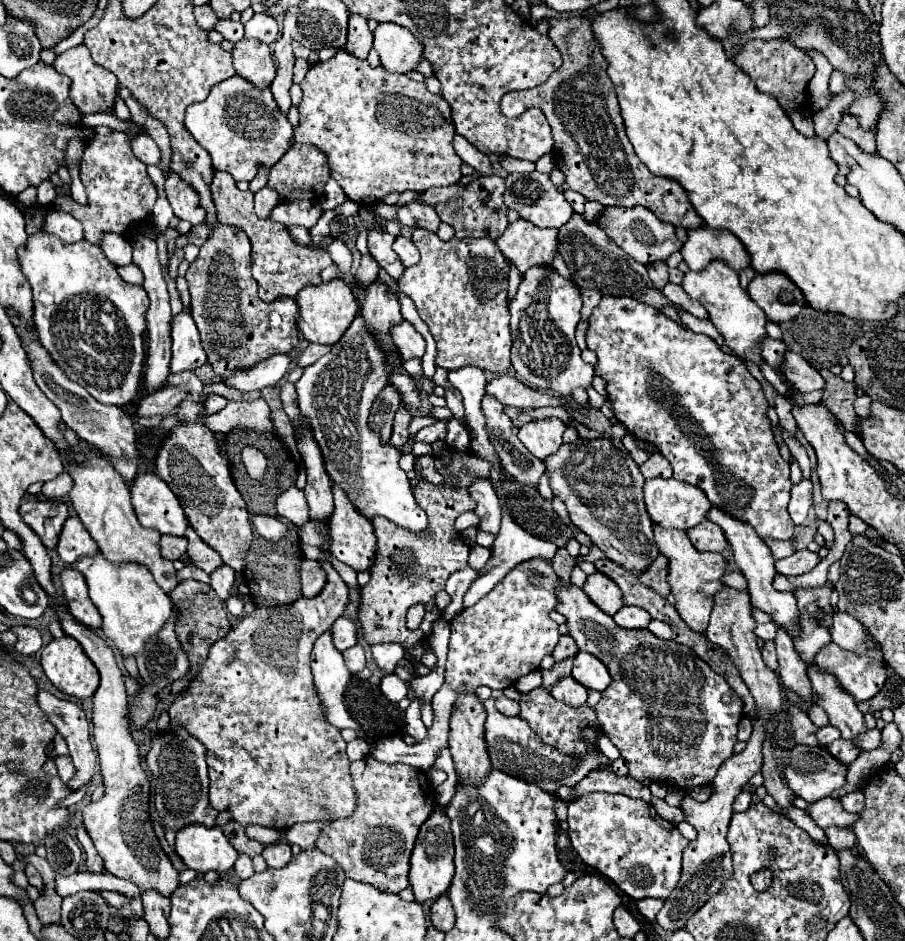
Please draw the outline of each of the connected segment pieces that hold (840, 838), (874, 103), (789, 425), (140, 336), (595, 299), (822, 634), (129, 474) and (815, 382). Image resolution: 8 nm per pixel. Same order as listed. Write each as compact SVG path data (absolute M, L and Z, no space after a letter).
M827 828L825 830L827 838L829 838L829 844L835 848L835 850L841 850L841 848L851 848L851 850L857 850L857 840L855 840L855 834L847 828Z
M855 78L853 82L847 82L847 86L857 94L849 112L859 120L863 130L875 132L875 122L879 120L881 112L879 98L869 90L869 84L863 84L863 78Z
M777 394L777 398L775 398L775 410L777 410L777 416L779 416L781 426L795 436L797 424L795 424L795 418L793 418L793 414L791 414L791 404L789 404L789 400Z
M43 230L27 238L27 246L19 250L19 264L33 290L35 328L39 342L43 348L47 348L47 352L51 352L55 364L59 364L69 380L81 384L101 404L123 406L131 402L139 394L147 358L147 290L143 290L143 286L127 284L117 274L117 266L107 260L101 248L89 244L87 240L61 244L55 236L49 236Z
M581 288L581 296L583 296L583 308L581 308L581 320L587 320L591 314L591 308L595 308L601 300L601 294L595 290L587 290Z
M801 614L801 626L803 626L803 636L795 638L793 642L799 656L805 662L811 662L815 654L831 642L831 634L827 628L815 624L815 620L811 620L811 616L805 616L805 614Z
M109 458L109 460L111 460L111 464L115 466L115 470L117 470L127 482L131 482L131 480L135 478L137 466L135 466L133 462L127 462L127 460L115 460L115 458Z
M787 352L785 354L785 364L783 364L783 374L789 380L789 384L795 390L801 392L813 392L813 390L823 390L825 380L823 376L799 354Z

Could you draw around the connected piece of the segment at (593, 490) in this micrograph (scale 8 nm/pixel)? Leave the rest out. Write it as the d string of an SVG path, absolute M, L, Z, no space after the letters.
M603 434L595 440L575 440L561 444L559 450L545 460L547 478L553 494L563 500L575 526L579 526L615 564L641 574L655 558L653 524L647 516L643 500L645 478L629 454L613 446Z

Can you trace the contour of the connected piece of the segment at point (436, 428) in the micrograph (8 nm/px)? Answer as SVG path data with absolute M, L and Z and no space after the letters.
M449 419L438 421L431 426L421 429L416 436L411 436L411 438L399 448L399 452L401 452L401 454L407 454L407 452L413 448L413 444L419 441L426 441L429 444L438 440L445 441L447 422L449 422Z

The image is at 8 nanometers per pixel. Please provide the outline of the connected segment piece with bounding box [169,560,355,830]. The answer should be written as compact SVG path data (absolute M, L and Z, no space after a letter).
M323 562L323 570L327 572L327 586L323 588L323 592L311 600L297 600L289 606L263 606L263 608L255 608L251 614L247 614L239 624L235 624L235 628L221 638L215 646L211 646L209 656L199 672L199 678L195 678L189 684L189 690L179 696L171 706L169 706L169 716L171 716L171 728L177 726L185 726L189 730L189 734L193 734L197 740L201 740L207 748L207 764L209 764L209 800L211 806L219 812L229 812L231 818L235 822L239 822L241 826L247 824L263 824L263 826L271 826L275 830L287 830L291 828L295 822L307 822L307 820L325 820L325 818L345 818L353 812L355 808L355 792L351 786L351 776L349 776L349 758L345 754L345 740L341 738L341 730L331 726L319 706L319 696L315 692L315 684L313 684L313 676L311 676L311 648L315 644L315 640L327 632L333 622L343 614L347 602L349 602L349 594L347 594L347 584L341 580L341 576L331 568L329 562Z

